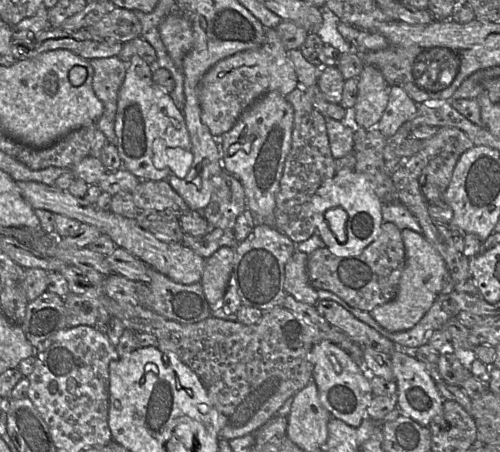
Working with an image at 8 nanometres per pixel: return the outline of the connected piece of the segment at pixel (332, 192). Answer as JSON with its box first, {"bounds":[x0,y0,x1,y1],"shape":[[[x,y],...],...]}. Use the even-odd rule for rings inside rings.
{"bounds":[311,169,383,257],"shape":[[[341,169],[336,171],[334,177],[326,180],[314,193],[311,198],[312,204],[312,223],[316,228],[317,235],[320,236],[323,244],[328,250],[338,257],[348,257],[360,254],[370,243],[372,243],[379,235],[381,225],[383,223],[381,208],[383,202],[379,199],[374,191],[374,183],[372,182],[372,177],[355,171],[354,169]],[[341,207],[343,208],[348,215],[346,222],[346,237],[343,243],[340,243],[334,233],[330,230],[326,220],[324,218],[324,214],[327,210]]]}

